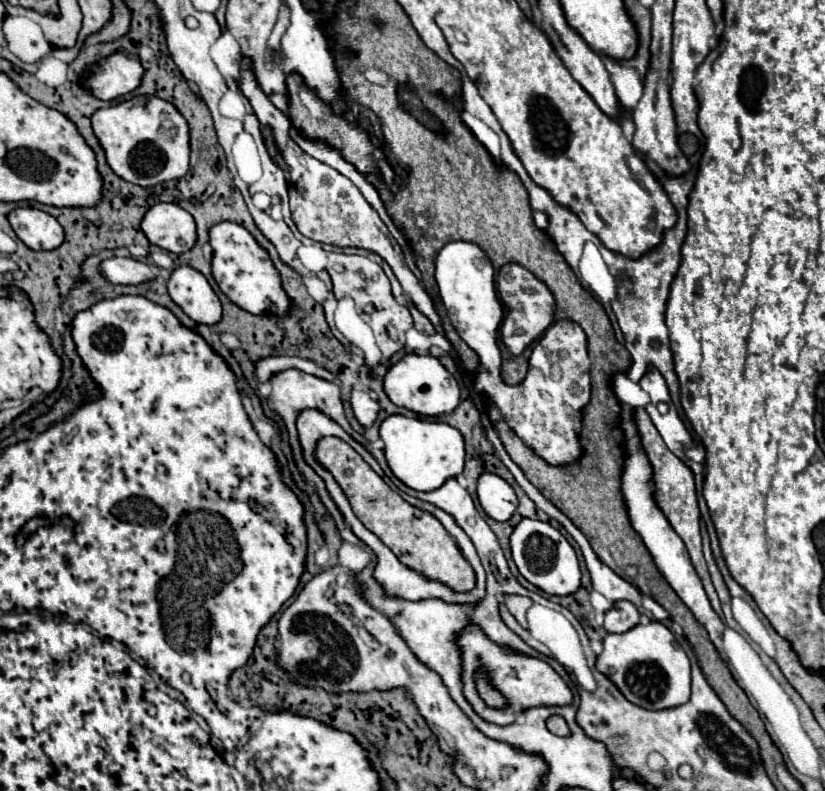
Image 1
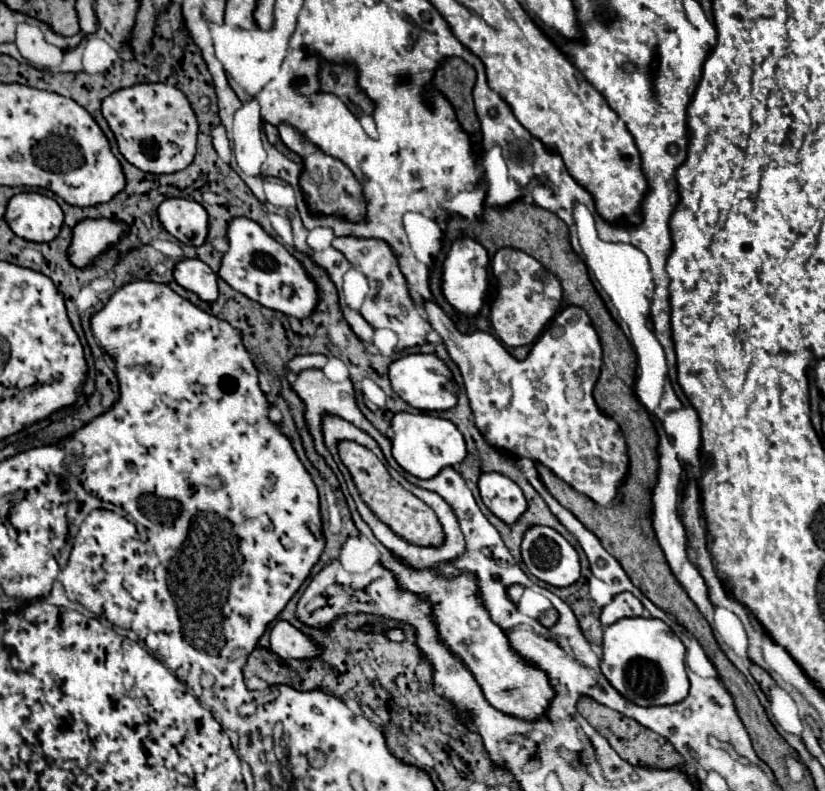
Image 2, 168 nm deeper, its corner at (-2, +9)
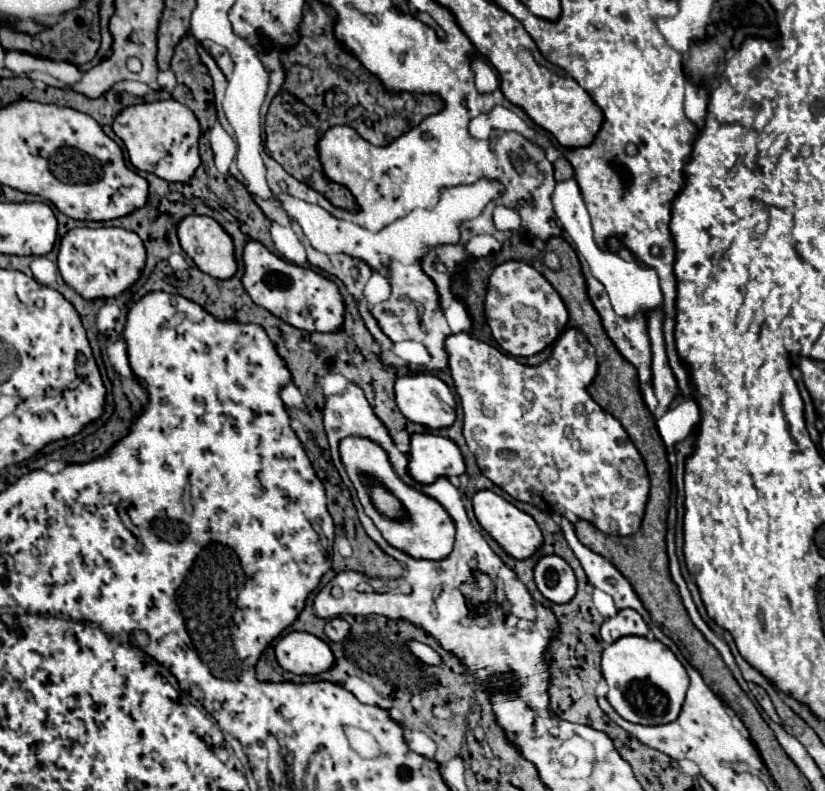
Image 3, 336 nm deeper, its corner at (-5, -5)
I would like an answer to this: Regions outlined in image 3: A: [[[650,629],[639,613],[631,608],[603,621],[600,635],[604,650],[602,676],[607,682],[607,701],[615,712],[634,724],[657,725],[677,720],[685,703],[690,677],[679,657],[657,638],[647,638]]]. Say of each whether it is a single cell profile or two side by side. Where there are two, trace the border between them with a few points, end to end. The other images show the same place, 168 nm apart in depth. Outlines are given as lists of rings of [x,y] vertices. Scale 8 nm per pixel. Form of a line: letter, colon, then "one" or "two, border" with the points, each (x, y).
A: two, border (646, 636), (622, 635), (604, 645)

